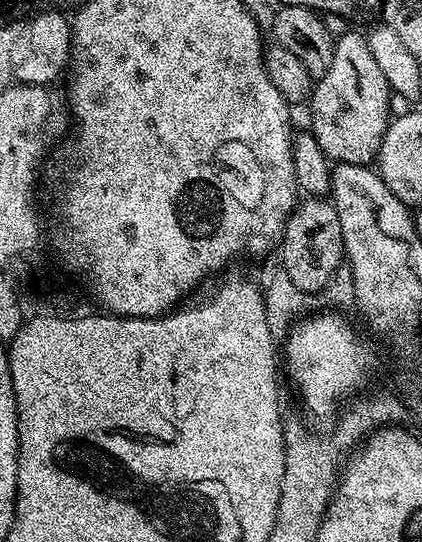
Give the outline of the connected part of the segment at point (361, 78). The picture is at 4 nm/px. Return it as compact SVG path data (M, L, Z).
M363 33L339 35L330 68L326 68L322 77L315 79L312 88L310 132L314 140L318 140L318 148L322 148L324 155L333 163L369 165L379 155L387 132L392 96L386 76L382 76L370 53L367 37Z

